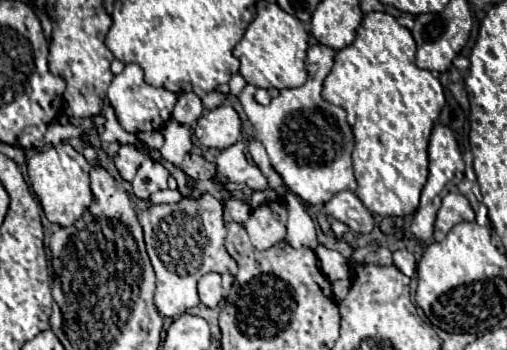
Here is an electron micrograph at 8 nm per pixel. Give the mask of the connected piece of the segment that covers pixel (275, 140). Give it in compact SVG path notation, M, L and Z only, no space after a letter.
M326 45L308 49L306 71L308 81L298 89L282 89L270 105L262 107L254 101L254 89L248 85L240 93L240 103L256 129L256 137L268 151L272 167L282 175L286 187L308 205L324 205L340 191L356 191L352 171L354 133L346 121L346 111L322 97L322 83L334 67L336 51Z

